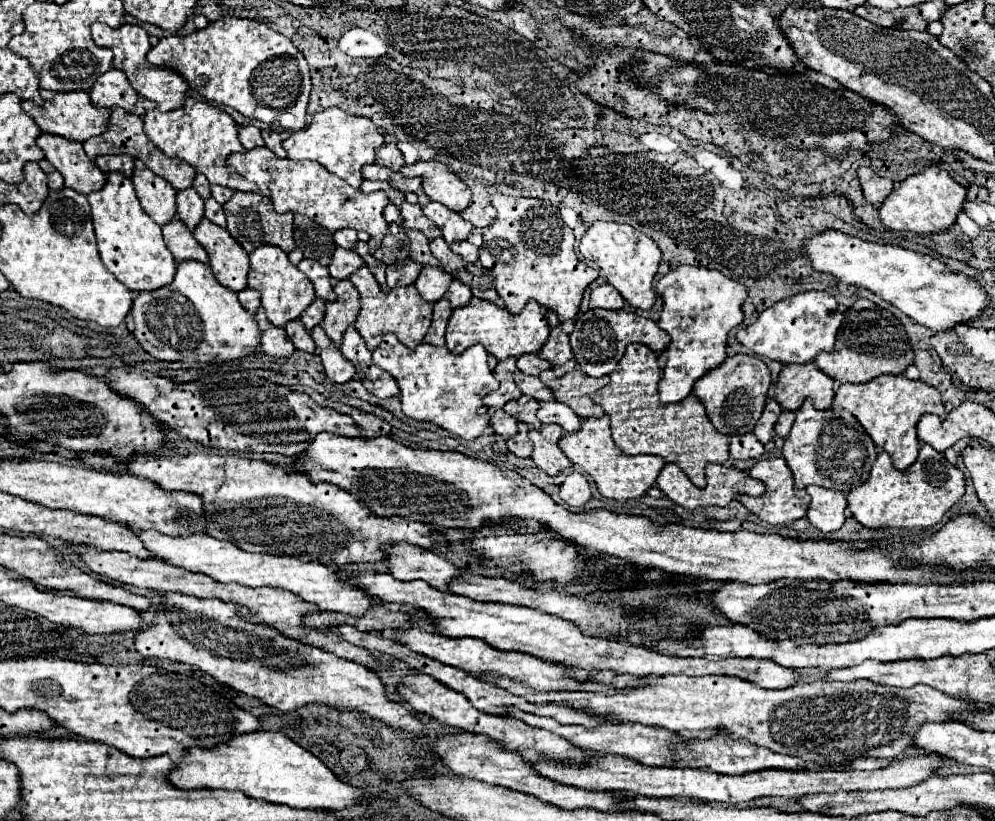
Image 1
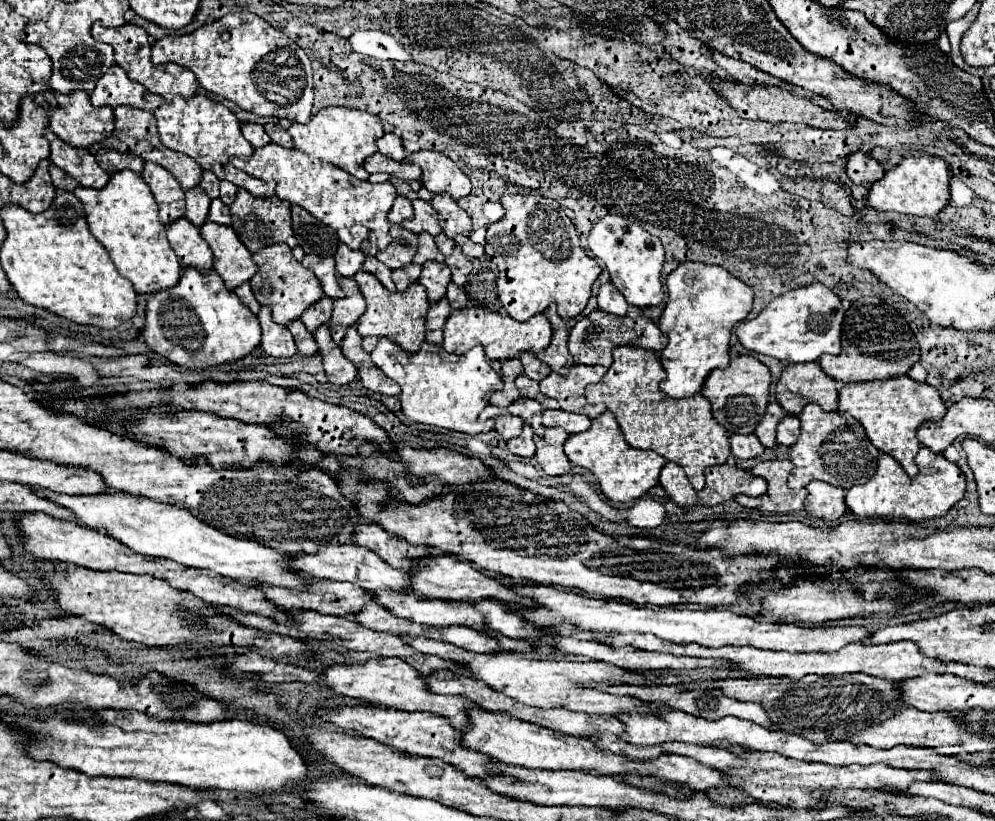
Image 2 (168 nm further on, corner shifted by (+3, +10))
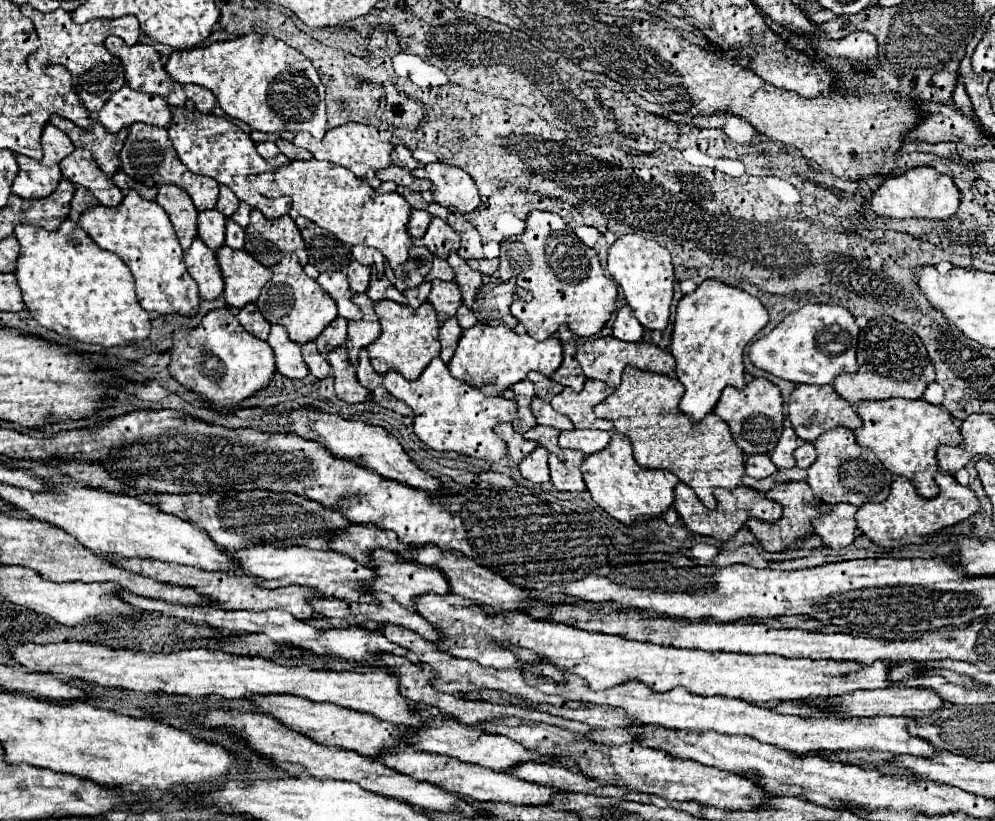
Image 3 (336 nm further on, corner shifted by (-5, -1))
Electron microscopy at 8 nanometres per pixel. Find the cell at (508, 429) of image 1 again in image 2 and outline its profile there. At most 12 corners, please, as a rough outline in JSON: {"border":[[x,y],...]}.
{"border":[[517,416],[495,418],[495,430],[503,440],[517,438],[523,420]]}

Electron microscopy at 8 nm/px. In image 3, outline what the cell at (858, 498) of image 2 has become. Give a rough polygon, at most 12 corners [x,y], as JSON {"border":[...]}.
{"border":[[939,471],[939,495],[897,477],[857,527],[881,547],[923,543],[979,509],[969,485]]}

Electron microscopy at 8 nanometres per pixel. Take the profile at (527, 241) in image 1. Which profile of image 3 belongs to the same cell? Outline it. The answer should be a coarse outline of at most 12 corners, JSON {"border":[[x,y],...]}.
{"border":[[557,213],[501,243],[511,315],[537,341],[597,335],[617,287]]}

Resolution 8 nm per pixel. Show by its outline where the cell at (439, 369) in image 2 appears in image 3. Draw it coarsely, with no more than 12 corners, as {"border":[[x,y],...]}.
{"border":[[435,357],[415,381],[383,387],[437,451],[499,461],[493,431],[517,405],[467,385]]}

